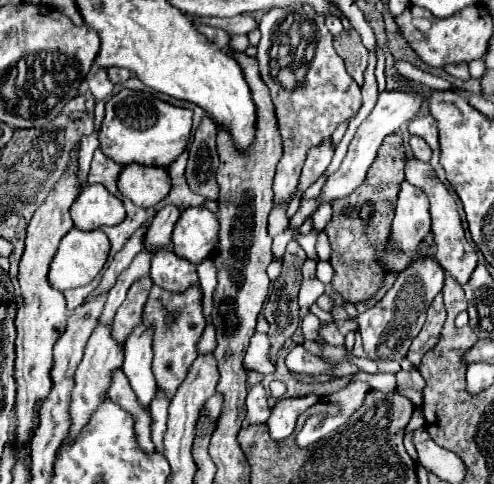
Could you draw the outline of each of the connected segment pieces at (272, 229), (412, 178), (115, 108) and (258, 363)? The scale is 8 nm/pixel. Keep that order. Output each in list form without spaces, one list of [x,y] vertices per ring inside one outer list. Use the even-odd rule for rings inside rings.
[[[274,206],[272,208],[272,216],[268,218],[268,234],[276,236],[278,232],[282,232],[288,226],[288,218],[286,218],[286,208]]]
[[[406,158],[406,180],[414,186],[420,186],[424,188],[424,192],[428,194],[430,198],[430,214],[432,214],[432,234],[434,234],[434,240],[436,240],[436,252],[434,252],[434,258],[438,260],[438,264],[448,270],[462,286],[470,280],[470,274],[474,272],[476,268],[476,250],[474,246],[466,240],[466,234],[464,234],[464,228],[462,228],[462,220],[460,220],[460,214],[458,214],[458,208],[456,208],[456,202],[452,198],[452,194],[448,192],[446,184],[436,176],[434,168],[428,164],[428,162],[420,162],[416,158]]]
[[[120,90],[116,96],[112,96],[106,102],[106,116],[100,126],[100,150],[108,158],[112,158],[120,164],[138,162],[138,164],[146,164],[146,166],[168,166],[186,150],[190,134],[192,134],[192,110],[172,106],[148,92]]]
[[[256,332],[252,336],[242,366],[246,372],[258,372],[258,374],[274,372],[274,364],[270,362],[270,340],[266,334]]]

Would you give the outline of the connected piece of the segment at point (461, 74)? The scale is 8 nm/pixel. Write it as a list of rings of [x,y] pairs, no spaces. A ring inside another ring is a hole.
[[[468,63],[448,64],[444,67],[444,70],[455,78],[465,81],[470,79]]]

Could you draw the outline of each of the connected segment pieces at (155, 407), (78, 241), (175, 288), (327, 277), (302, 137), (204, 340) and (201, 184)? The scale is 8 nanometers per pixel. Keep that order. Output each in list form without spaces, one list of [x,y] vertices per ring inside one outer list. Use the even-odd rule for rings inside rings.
[[[156,390],[156,396],[150,404],[150,416],[152,416],[152,442],[160,454],[164,454],[164,434],[166,434],[166,422],[168,422],[168,406],[170,400],[162,394],[162,390]]]
[[[72,228],[62,240],[60,246],[50,262],[50,270],[48,270],[48,282],[52,288],[64,292],[70,288],[80,288],[90,284],[96,274],[104,268],[106,258],[110,252],[110,244],[108,244],[108,236],[104,236],[102,230],[92,230],[92,232],[84,232],[84,230],[76,230]]]
[[[160,248],[152,260],[150,278],[156,286],[170,292],[186,292],[190,286],[200,286],[196,266],[168,248]]]
[[[319,261],[316,269],[317,278],[328,285],[333,278],[334,270],[329,261]]]
[[[294,4],[292,8],[268,10],[266,16],[260,20],[260,32],[262,38],[258,44],[256,58],[260,62],[260,76],[270,88],[270,96],[276,108],[278,126],[284,142],[284,156],[278,162],[274,178],[274,196],[276,196],[274,202],[280,202],[280,198],[288,200],[288,196],[292,196],[308,150],[326,142],[338,128],[338,124],[354,118],[362,104],[362,98],[360,98],[360,86],[348,76],[344,62],[332,48],[332,34],[324,26],[324,18],[310,4]]]
[[[207,324],[200,342],[198,342],[198,352],[204,354],[204,352],[212,352],[216,346],[216,330],[214,330],[214,324]]]
[[[206,114],[194,132],[186,180],[194,192],[208,200],[218,198],[218,152],[216,152],[216,122]]]

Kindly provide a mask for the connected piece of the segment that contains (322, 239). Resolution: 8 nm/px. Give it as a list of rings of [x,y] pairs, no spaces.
[[[320,232],[318,238],[316,238],[316,252],[318,252],[320,260],[328,260],[330,254],[332,254],[332,248],[328,244],[328,236],[324,232]]]

